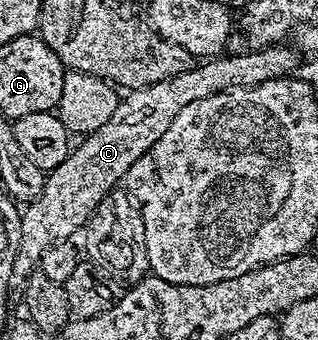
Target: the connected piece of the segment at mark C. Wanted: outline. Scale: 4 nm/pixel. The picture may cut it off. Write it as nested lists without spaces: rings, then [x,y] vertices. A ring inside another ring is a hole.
[[[288,44],[268,45],[262,49],[245,51],[240,54],[230,56],[222,54],[205,59],[197,63],[190,71],[180,73],[154,85],[129,91],[119,101],[112,118],[100,130],[85,135],[81,139],[83,141],[80,146],[77,145],[64,162],[49,171],[39,196],[25,205],[27,208],[24,208],[22,212],[24,235],[21,238],[21,249],[18,252],[17,269],[21,273],[24,271],[24,274],[32,272],[53,241],[63,240],[68,234],[81,231],[89,223],[103,198],[119,185],[117,183],[122,176],[129,175],[135,162],[168,132],[169,126],[172,126],[175,121],[175,116],[180,114],[185,106],[191,105],[194,101],[202,101],[204,98],[211,97],[212,94],[228,92],[231,88],[250,88],[268,81],[285,79],[297,69],[295,67],[300,62],[297,52],[288,47]]]

